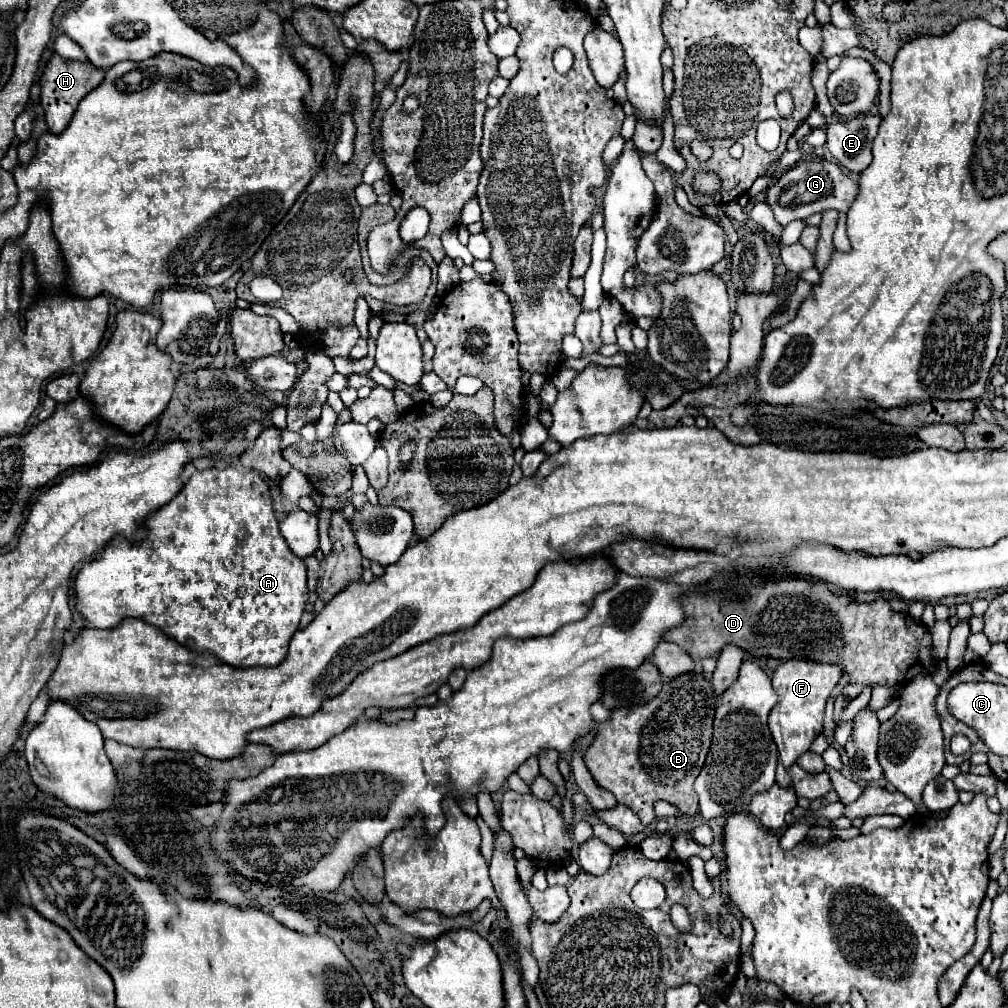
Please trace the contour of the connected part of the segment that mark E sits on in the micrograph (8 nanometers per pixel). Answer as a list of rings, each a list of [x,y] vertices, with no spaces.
[[[880,114],[858,116],[850,122],[832,122],[826,128],[826,148],[840,166],[858,174],[872,162],[872,142],[880,120]]]

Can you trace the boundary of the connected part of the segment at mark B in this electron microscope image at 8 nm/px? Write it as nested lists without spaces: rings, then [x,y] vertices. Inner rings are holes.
[[[686,672],[664,682],[660,696],[638,708],[614,708],[610,718],[598,724],[594,742],[584,754],[584,762],[594,780],[610,790],[616,800],[638,814],[642,824],[656,820],[652,804],[666,800],[680,812],[694,816],[698,796],[692,788],[704,766],[712,742],[712,712],[716,696],[704,672]]]

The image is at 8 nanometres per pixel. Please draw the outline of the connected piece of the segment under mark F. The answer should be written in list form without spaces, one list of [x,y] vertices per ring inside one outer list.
[[[800,658],[784,660],[774,670],[772,686],[778,692],[778,702],[770,712],[768,726],[778,746],[780,762],[784,764],[784,768],[790,768],[798,760],[798,756],[810,748],[814,736],[822,732],[826,700],[840,678],[842,678],[840,664],[820,664],[816,660],[800,660]]]

